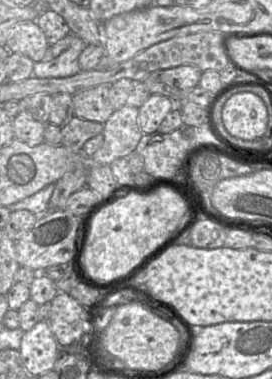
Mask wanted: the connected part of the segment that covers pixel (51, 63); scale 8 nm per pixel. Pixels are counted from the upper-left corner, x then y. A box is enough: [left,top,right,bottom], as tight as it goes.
[33,36,86,78]

